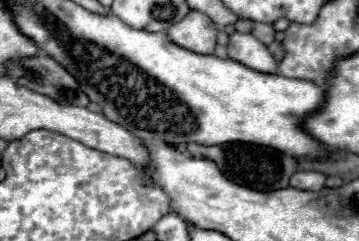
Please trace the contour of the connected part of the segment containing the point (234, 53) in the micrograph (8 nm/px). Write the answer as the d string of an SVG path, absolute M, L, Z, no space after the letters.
M234 32L228 42L228 56L252 70L260 70L264 74L276 74L278 62L272 58L268 48L256 40L252 34Z

